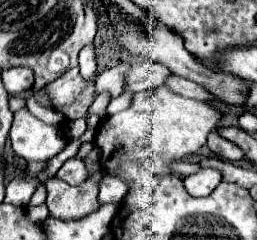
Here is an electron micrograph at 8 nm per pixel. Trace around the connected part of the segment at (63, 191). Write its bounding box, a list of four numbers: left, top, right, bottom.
[42,169,105,219]

